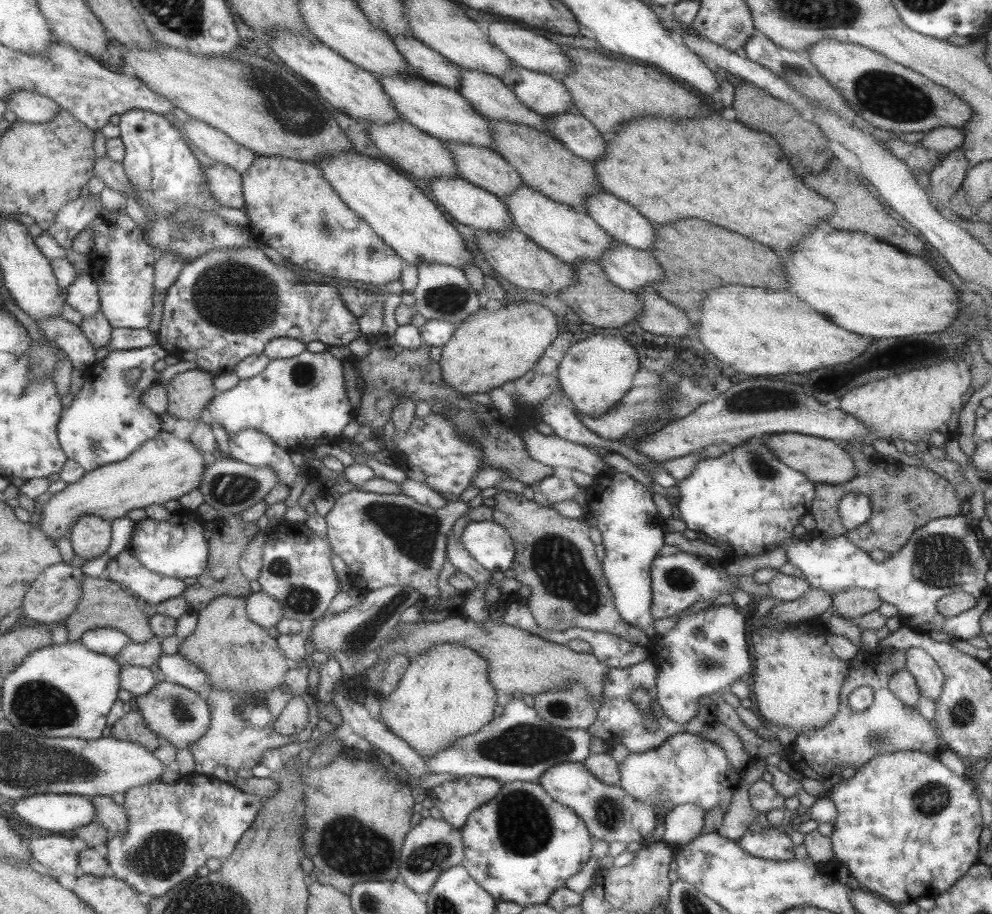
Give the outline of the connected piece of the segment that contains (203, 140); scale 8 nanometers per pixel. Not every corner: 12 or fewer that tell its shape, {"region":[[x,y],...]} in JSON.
{"region":[[192,119],[184,134],[206,156],[240,175],[256,155],[225,132]]}

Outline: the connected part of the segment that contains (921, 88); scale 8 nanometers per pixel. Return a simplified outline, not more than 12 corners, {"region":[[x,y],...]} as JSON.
{"region":[[868,48],[806,51],[874,127],[962,129],[972,108]]}

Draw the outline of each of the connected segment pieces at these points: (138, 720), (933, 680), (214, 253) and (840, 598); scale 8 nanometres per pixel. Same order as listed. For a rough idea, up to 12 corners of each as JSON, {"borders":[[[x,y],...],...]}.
{"borders":[[[131,710],[112,727],[111,735],[140,743],[150,751],[160,736],[150,730],[140,711]],[[923,649],[906,652],[920,694],[938,701],[945,676]],[[258,246],[166,288],[158,344],[213,375],[270,340],[348,346],[339,286]],[[854,588],[833,596],[838,615],[853,619],[880,608],[876,592]]]}

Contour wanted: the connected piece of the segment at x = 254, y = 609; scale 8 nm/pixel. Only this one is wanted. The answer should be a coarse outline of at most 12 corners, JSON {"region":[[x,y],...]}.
{"region":[[263,591],[246,598],[252,622],[272,630],[282,603]]}

